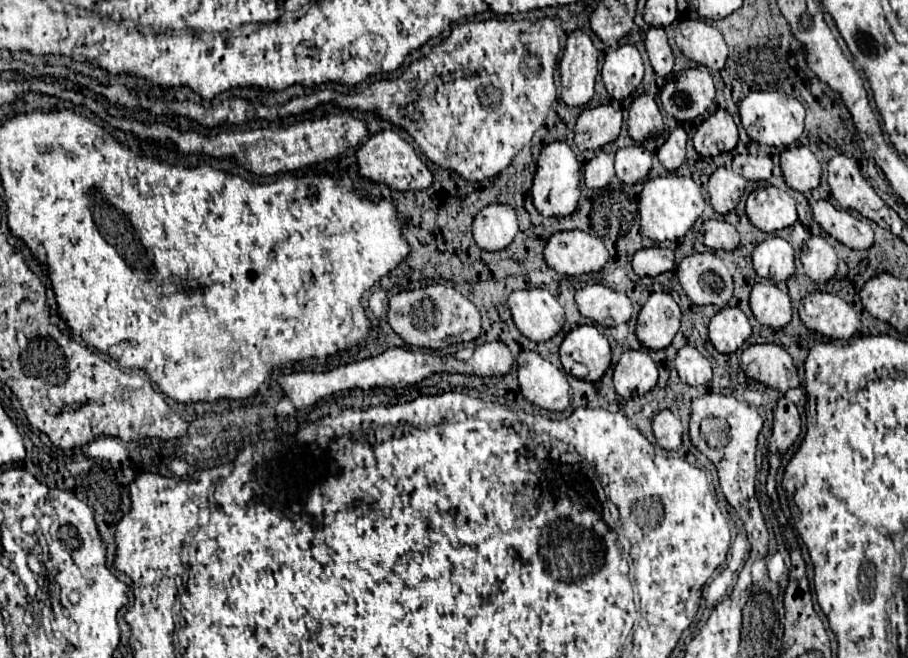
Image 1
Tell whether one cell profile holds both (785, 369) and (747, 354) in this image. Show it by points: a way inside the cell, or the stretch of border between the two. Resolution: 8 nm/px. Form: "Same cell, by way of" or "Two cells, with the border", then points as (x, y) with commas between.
Same cell, by way of (761, 359)

